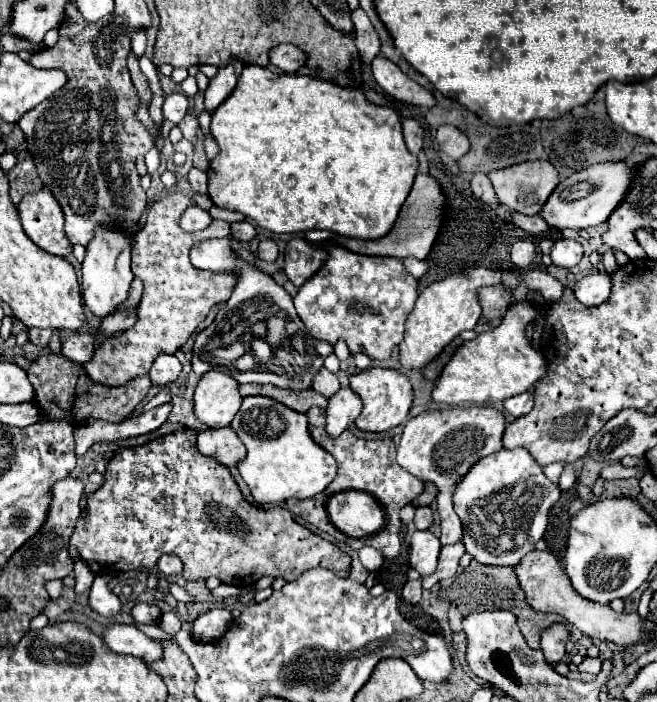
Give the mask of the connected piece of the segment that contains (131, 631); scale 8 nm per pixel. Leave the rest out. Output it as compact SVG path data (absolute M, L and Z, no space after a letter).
M126 624L110 626L104 634L104 642L112 652L132 654L136 658L142 658L148 664L160 660L160 656L164 654L162 644L158 640L148 638L136 626L126 626Z

